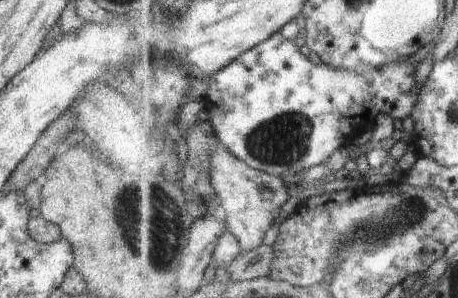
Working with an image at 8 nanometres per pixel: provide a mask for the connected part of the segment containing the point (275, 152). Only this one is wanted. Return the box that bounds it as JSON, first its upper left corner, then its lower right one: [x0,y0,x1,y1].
[207,32,422,177]

